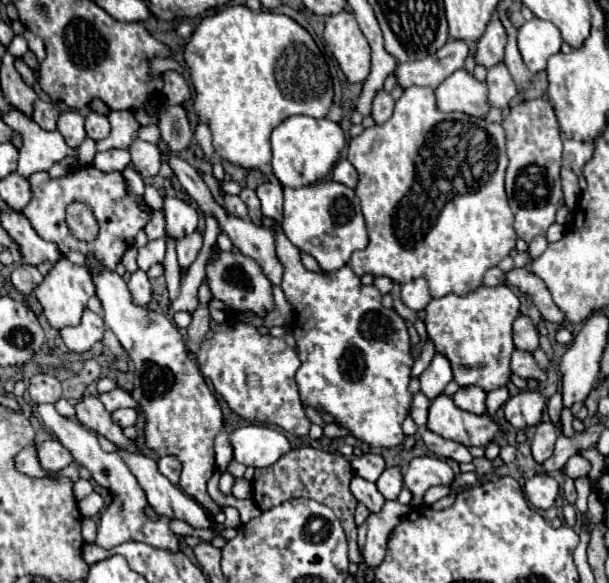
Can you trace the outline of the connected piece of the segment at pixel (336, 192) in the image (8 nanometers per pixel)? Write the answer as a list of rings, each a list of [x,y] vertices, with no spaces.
[[[321,181],[315,185],[291,189],[285,187],[285,209],[281,227],[287,239],[301,251],[313,255],[323,271],[337,271],[347,265],[353,251],[367,247],[367,229],[361,213],[359,197],[353,189],[335,183]]]

